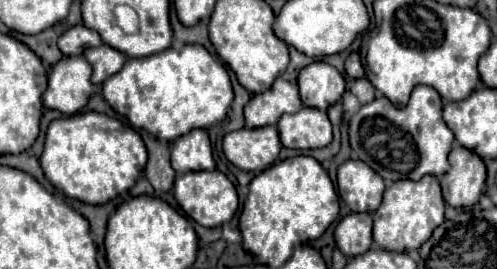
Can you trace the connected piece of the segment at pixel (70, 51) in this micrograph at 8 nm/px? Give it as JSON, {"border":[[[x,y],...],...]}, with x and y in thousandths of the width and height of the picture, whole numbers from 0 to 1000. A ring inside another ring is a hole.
{"border":[[[159,89],[159,97],[139,104],[139,112],[119,141],[115,164],[119,164],[119,186],[123,186],[131,208],[151,208],[151,201],[167,201],[171,178],[203,171],[207,149],[203,149],[203,134],[199,134],[191,112]]]}

